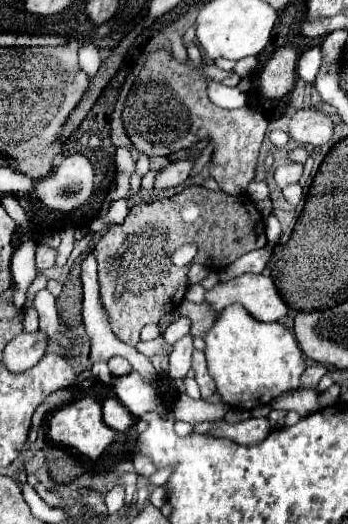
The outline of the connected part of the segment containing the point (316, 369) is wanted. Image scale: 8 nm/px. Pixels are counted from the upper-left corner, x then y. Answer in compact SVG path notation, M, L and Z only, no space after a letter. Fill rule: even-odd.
M310 364L306 368L306 372L302 374L302 384L318 384L324 374L326 374L326 366L322 366L322 364Z

